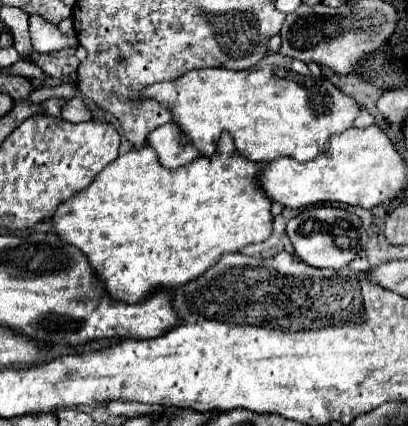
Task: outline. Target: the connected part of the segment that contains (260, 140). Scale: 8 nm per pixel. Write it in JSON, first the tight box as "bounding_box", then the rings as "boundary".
{"bounding_box":[138,53,362,163],"boundary":[[[272,53],[254,69],[190,71],[172,83],[156,83],[138,99],[156,99],[172,109],[174,121],[190,135],[200,155],[212,155],[222,131],[230,131],[238,151],[258,163],[278,157],[310,161],[324,153],[330,137],[354,127],[362,107],[328,79],[314,77],[304,61]]]}

